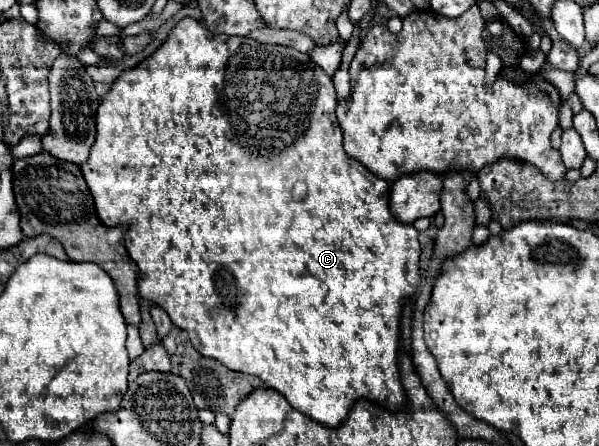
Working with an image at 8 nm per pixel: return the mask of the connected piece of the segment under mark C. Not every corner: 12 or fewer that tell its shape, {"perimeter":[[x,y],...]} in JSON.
{"perimeter":[[182,18],[80,170],[140,296],[326,426],[418,232],[308,54]]}

